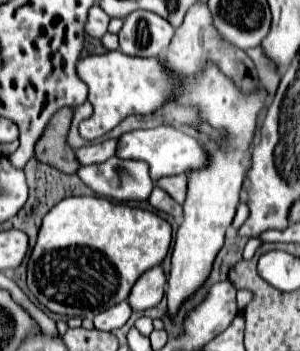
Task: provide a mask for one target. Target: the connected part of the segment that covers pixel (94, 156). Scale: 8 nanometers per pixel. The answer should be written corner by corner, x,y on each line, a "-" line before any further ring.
107,139
103,143
95,143
95,145
87,145
77,149
77,159
83,165
91,165
91,163
103,163
109,157
113,157
117,151
117,139

